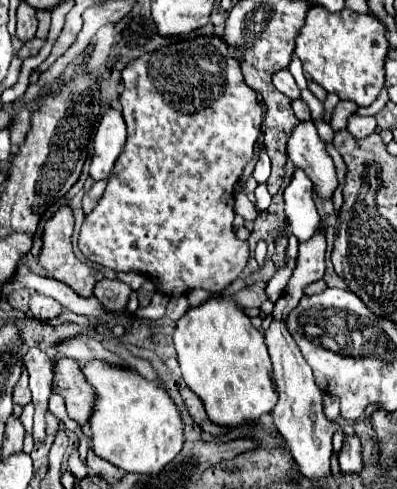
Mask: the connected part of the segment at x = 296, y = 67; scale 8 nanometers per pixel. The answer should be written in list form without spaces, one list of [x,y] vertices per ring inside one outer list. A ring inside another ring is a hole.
[[[293,57],[288,70],[292,72],[292,76],[296,78],[296,82],[298,82],[298,86],[304,90],[306,88],[306,76],[304,76],[304,70],[302,70],[302,63],[297,57]]]

